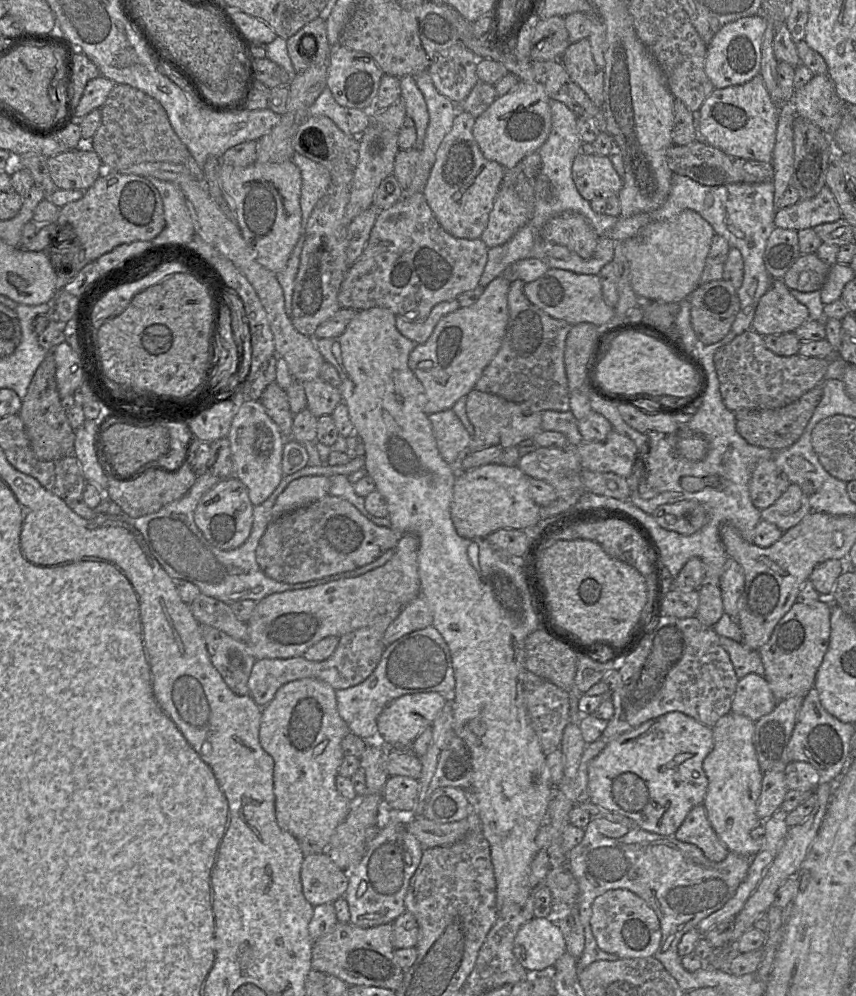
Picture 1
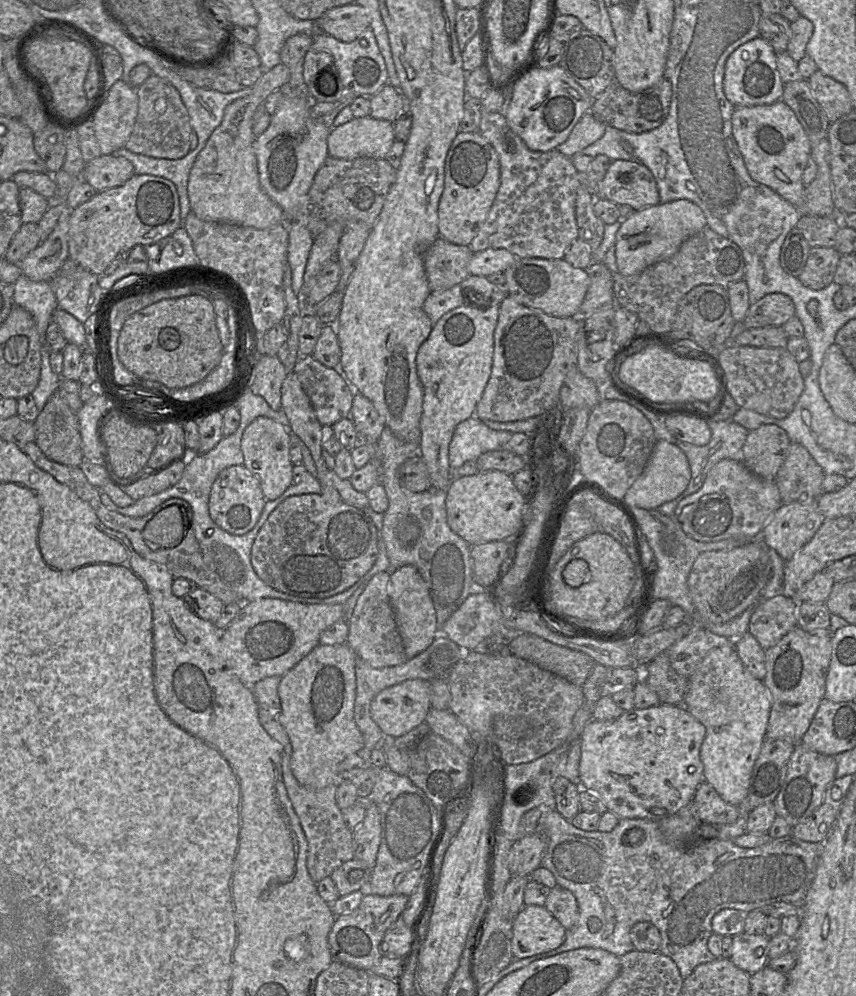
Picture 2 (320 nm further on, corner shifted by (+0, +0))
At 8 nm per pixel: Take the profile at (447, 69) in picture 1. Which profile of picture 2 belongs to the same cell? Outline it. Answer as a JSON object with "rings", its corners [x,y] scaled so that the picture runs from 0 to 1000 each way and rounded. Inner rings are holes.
{"rings":[[[562,108],[558,133],[583,157],[584,187],[548,249],[553,254],[585,249],[605,259],[657,260],[667,243],[675,239],[672,203],[680,176],[669,167],[668,159],[651,150],[639,153],[619,151],[583,112]]]}

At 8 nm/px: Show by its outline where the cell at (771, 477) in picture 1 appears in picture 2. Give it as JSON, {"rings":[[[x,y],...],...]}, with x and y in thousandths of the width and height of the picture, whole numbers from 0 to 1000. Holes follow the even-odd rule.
{"rings":[[[889,427],[873,438],[868,448],[869,466],[881,476],[905,482],[923,445],[916,431],[908,427]]]}

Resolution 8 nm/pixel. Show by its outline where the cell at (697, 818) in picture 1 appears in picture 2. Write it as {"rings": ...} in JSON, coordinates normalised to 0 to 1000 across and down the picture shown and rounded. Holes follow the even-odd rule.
{"rings":[[[824,784],[815,789],[806,807],[811,809],[820,827],[840,830],[855,827],[864,820],[864,811],[847,805]]]}

